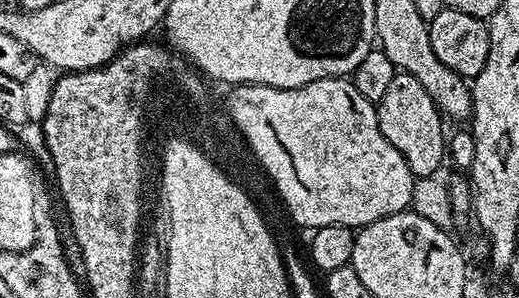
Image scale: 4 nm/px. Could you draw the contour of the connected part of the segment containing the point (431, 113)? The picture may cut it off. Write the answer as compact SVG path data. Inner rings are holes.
M401 71L395 72L388 91L384 91L384 99L377 102L380 131L396 151L408 163L410 172L415 178L433 177L442 165L442 157L448 153L448 137L442 134L444 118L432 103L428 91L420 87L420 83L412 75Z

